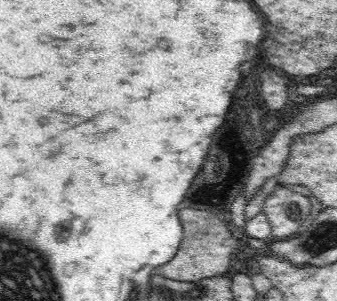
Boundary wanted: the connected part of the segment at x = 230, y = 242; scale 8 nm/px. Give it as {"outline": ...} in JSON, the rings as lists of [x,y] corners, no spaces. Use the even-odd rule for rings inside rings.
{"outline":[[[183,208],[179,210],[179,222],[181,223],[181,243],[178,244],[177,252],[173,254],[169,262],[157,266],[155,274],[171,278],[171,280],[193,282],[231,272],[238,239],[233,236],[225,221],[212,211]]]}

